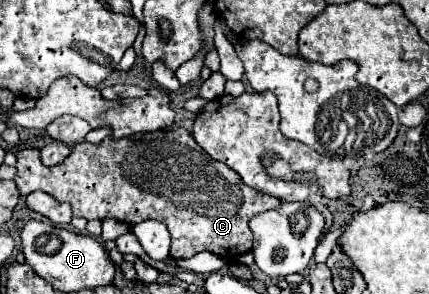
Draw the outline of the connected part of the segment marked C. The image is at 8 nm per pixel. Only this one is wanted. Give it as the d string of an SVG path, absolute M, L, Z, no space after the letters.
M185 128L175 130L159 130L133 134L127 138L105 138L99 144L79 142L73 146L71 154L57 166L43 166L37 148L27 148L17 152L17 188L21 196L29 192L41 190L51 194L59 202L69 202L73 208L73 216L81 216L87 220L93 218L115 218L119 222L137 224L143 220L161 220L171 232L171 258L191 258L197 252L213 252L221 258L233 258L237 254L245 254L251 250L251 232L249 220L255 214L267 212L279 206L279 200L267 194L261 194L247 184L243 184L241 176L233 172L229 166L209 158L207 152L191 138Z

